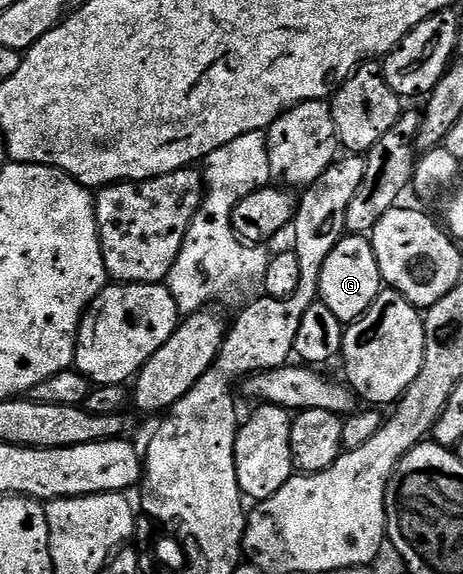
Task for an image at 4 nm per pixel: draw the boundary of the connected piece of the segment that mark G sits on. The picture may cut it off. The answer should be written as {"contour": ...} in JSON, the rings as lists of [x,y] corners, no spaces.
{"contour":[[[364,233],[345,234],[344,238],[338,241],[338,245],[334,245],[330,257],[326,257],[326,265],[322,265],[319,302],[324,303],[326,309],[330,309],[330,313],[334,313],[334,317],[338,317],[340,323],[347,325],[367,313],[370,305],[374,305],[374,301],[379,297],[381,290],[382,280],[378,269],[378,257],[374,257],[371,238]]]}

